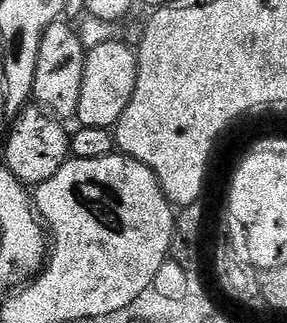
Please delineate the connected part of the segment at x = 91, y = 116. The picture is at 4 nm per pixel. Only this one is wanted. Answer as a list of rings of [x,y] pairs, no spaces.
[[[109,37],[102,45],[87,48],[82,73],[82,97],[78,97],[75,116],[79,126],[115,128],[122,113],[126,113],[126,105],[130,105],[130,97],[134,97],[137,81],[138,61],[133,48],[119,43],[116,37]]]

